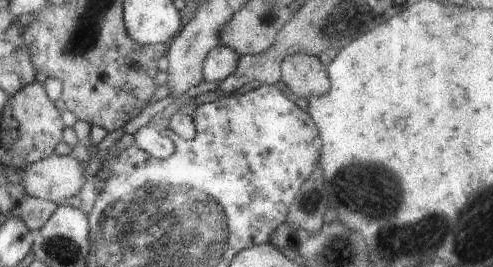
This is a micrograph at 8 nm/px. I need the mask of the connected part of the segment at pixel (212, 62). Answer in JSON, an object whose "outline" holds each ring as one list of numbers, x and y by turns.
{"outline":[[225,44,213,47,203,62,203,81,219,82,219,80,222,81,227,78,235,72,239,58,241,55,237,54,237,50,233,52]]}

